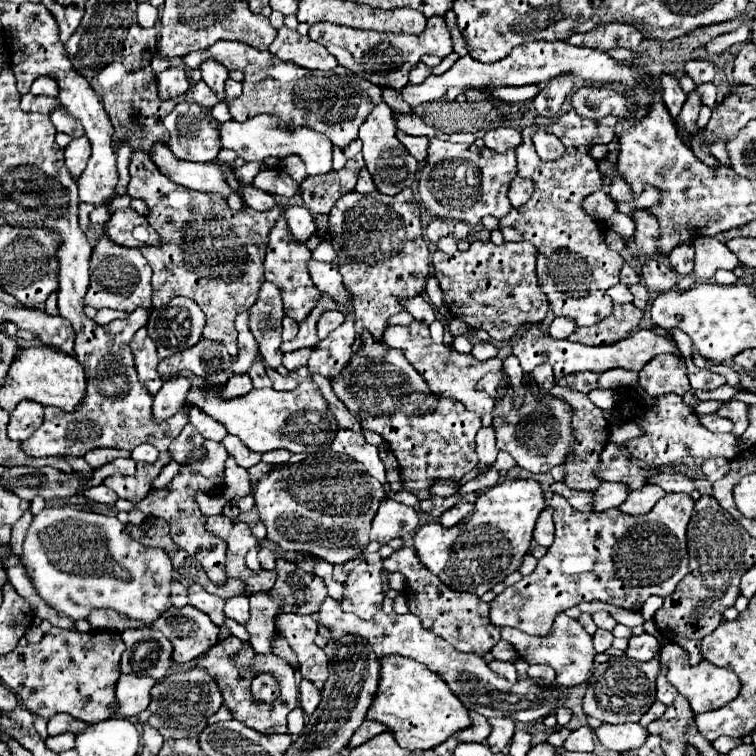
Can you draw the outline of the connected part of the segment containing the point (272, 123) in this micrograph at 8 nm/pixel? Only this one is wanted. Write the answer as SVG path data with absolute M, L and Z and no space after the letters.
M259 114L251 120L245 122L223 122L219 128L219 136L221 136L221 148L229 148L235 150L239 158L243 160L265 160L269 156L281 158L287 154L297 154L301 156L301 160L307 166L307 174L309 176L317 176L317 174L327 174L331 170L331 140L319 132L313 132L311 128L297 128L295 132L283 128L279 124L279 120L275 120L273 116L267 114Z

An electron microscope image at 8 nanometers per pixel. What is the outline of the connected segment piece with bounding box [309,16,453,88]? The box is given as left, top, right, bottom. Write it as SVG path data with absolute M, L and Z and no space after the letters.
M443 18L427 20L427 28L417 34L381 34L373 30L359 30L359 28L347 28L339 24L313 24L309 30L309 36L317 40L319 44L325 44L325 48L337 58L341 66L347 70L363 76L365 80L371 80L377 86L391 86L391 88L403 88L407 84L407 78L401 76L401 62L405 66L415 66L423 54L435 54L439 58L449 56L453 50L453 42L449 36L449 28Z

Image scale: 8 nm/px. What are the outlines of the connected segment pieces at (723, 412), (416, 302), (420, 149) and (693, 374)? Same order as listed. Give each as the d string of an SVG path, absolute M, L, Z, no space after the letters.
M741 400L725 402L715 414L729 418L735 424L735 428L733 428L735 436L741 436L745 432L745 428L749 426L749 404L741 402Z
M415 296L415 298L411 298L411 300L405 300L403 306L405 306L407 312L411 312L411 316L413 316L415 320L425 320L425 322L429 322L429 324L435 320L433 306L431 306L429 302L425 302L423 296Z
M397 132L401 144L407 148L407 152L417 160L417 162L423 162L425 156L427 156L427 148L429 148L429 140L423 138L423 136L409 136L405 132Z
M693 362L687 364L687 370L689 370L689 380L693 390L713 390L725 384L725 378L721 374L715 374L707 368L697 368Z

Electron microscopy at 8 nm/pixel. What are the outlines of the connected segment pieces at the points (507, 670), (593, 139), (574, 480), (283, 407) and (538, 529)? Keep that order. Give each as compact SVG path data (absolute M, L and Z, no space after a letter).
M493 660L493 662L489 662L489 668L491 668L495 674L507 678L511 684L517 682L517 672L515 672L513 662L499 662L499 660Z
M571 110L555 124L539 126L545 132L559 136L567 148L555 162L543 162L537 156L531 140L535 124L525 128L523 142L517 148L517 172L535 182L535 192L523 206L513 208L503 220L499 220L499 230L507 242L531 242L537 248L539 288L545 292L553 314L557 318L571 318L577 326L593 326L611 316L613 300L607 296L607 288L619 282L619 268L625 262L619 252L607 248L601 222L591 220L581 210L581 200L603 186L603 176L597 162L589 156L589 146L609 144L615 136L615 122L615 116L587 120Z
M551 388L549 390L553 396L559 396L563 398L573 410L575 410L575 420L573 420L573 428L575 428L575 436L577 436L577 444L569 456L569 460L563 464L565 468L565 484L567 488L573 488L573 490L587 490L587 492L593 492L599 488L599 484L603 482L601 478L595 476L595 470L599 468L601 464L601 452L605 448L605 444L609 442L609 422L605 420L605 410L597 408L589 398L587 394L581 394L581 392L575 392L571 388Z
M179 372L169 378L187 378L191 388L187 392L187 402L201 408L205 414L221 422L229 434L235 434L249 450L265 454L269 450L285 448L289 452L325 452L335 438L337 422L333 414L327 410L327 402L323 400L317 384L311 378L305 378L291 392L277 392L273 388L251 390L247 396L223 398L225 386L211 388L203 378L191 372Z
M545 508L535 524L535 530L533 530L533 538L539 546L545 546L549 548L553 544L553 518L551 518L551 508Z

